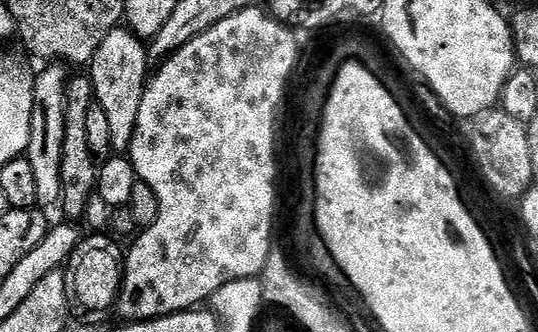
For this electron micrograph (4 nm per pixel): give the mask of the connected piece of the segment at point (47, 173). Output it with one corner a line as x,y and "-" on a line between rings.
49,65
42,75
38,74
33,81
33,120
31,121
31,141
27,158
35,173
35,197
37,207
41,209
56,208
61,202
63,177
63,137
65,136
65,85
66,68
61,65

